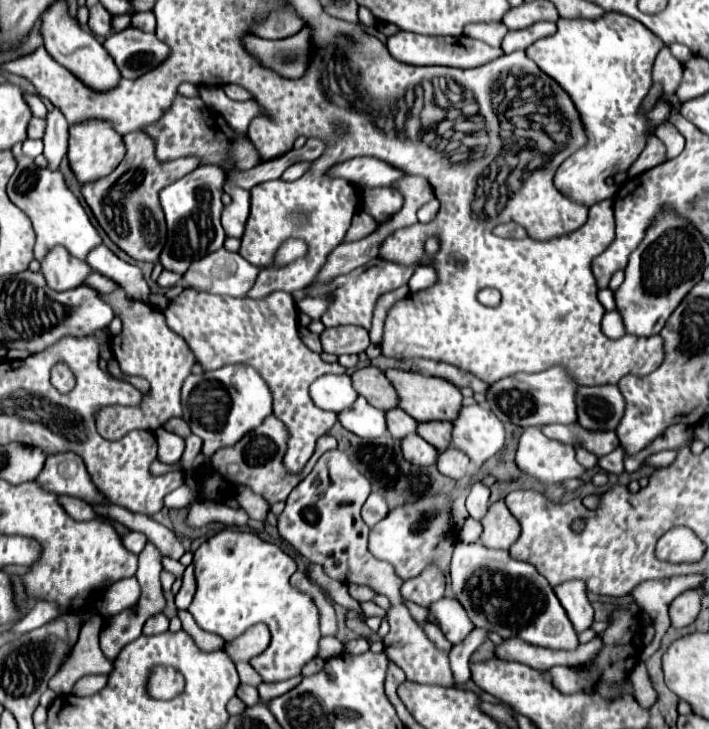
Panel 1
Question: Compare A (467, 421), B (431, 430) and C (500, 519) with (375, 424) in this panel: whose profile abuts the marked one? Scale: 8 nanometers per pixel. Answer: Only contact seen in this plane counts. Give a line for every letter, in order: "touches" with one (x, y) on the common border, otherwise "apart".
A: apart
B: apart
C: apart

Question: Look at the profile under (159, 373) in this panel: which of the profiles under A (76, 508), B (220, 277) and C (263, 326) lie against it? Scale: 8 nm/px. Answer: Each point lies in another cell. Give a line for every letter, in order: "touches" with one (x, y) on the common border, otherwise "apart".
A: apart
B: apart
C: touches (176, 332)

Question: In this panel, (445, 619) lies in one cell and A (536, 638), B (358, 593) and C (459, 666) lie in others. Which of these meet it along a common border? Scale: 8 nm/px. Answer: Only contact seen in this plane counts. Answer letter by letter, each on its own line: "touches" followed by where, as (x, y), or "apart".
A: touches (464, 608)
B: apart
C: touches (464, 638)

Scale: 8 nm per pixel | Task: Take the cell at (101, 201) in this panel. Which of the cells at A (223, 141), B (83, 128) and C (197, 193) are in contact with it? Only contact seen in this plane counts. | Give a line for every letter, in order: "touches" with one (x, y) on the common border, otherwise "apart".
A: touches (168, 160)
B: touches (115, 167)
C: touches (162, 208)

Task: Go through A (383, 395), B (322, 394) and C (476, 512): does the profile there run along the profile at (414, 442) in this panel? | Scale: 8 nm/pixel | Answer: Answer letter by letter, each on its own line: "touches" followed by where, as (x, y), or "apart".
A: apart
B: apart
C: apart

